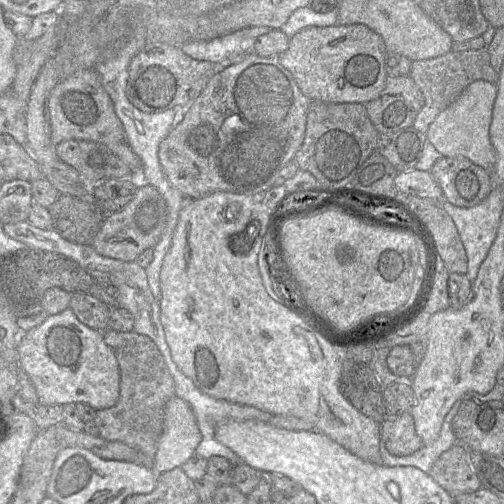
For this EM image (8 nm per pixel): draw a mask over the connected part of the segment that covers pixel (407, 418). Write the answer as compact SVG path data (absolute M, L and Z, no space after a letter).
M409 411L395 417L386 417L380 426L381 441L386 450L394 456L408 456L423 447Z

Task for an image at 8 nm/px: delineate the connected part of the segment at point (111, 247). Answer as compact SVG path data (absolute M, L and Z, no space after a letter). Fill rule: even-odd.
M141 182L133 199L121 210L106 213L102 226L92 247L102 256L124 262L132 262L147 248L154 248L159 242L168 221L166 200L156 187Z

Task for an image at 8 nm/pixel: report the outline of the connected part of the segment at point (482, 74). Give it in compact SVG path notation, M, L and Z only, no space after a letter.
M487 47L480 50L450 51L435 58L412 61L409 76L417 84L424 97L424 105L412 127L425 135L438 114L447 108L469 84L477 80L497 84L499 80L499 73L491 65Z

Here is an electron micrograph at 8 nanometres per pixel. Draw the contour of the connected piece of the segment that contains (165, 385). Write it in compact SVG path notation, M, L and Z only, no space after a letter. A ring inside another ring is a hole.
M106 329L103 331L103 338L117 358L120 372L120 396L114 406L97 410L93 421L99 430L100 437L105 440L119 441L131 446L138 451L135 463L153 468L158 441L164 427L165 405L170 398L175 396L174 379L158 347L148 336L138 334L134 331L119 332Z

